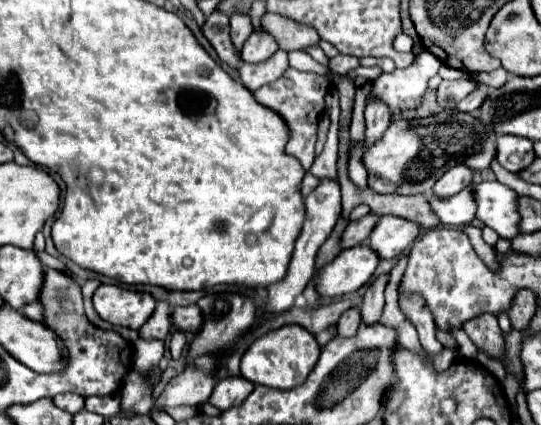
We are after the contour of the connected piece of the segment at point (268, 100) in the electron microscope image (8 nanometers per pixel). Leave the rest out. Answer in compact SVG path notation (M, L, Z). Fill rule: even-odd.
M289 68L279 80L255 90L255 100L275 112L279 112L289 130L291 130L291 140L287 144L287 152L293 154L301 166L305 170L309 170L309 166L315 160L315 140L317 140L317 122L319 116L325 112L325 94L329 92L329 80L311 72L299 72L295 68Z

